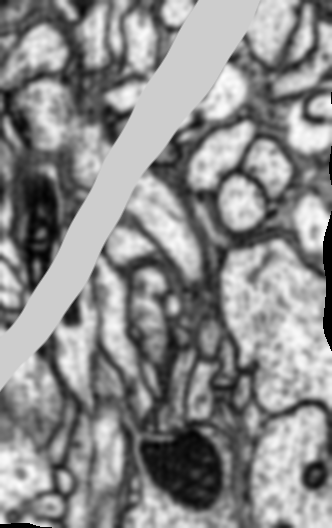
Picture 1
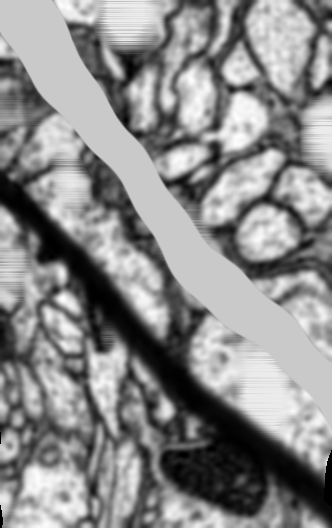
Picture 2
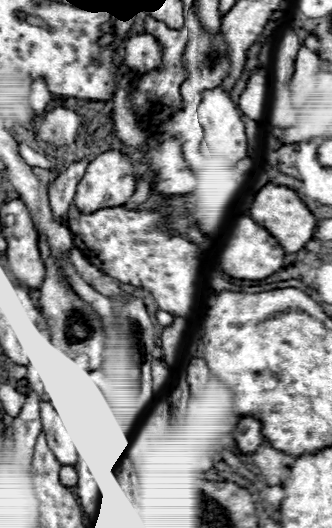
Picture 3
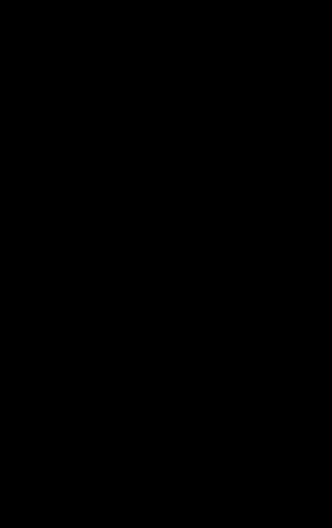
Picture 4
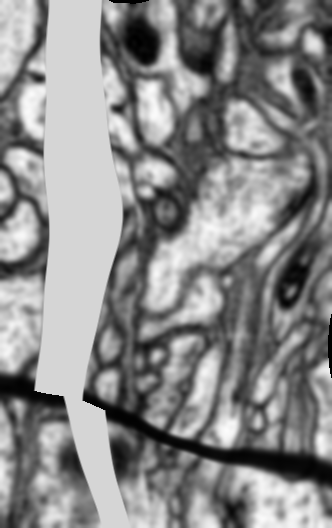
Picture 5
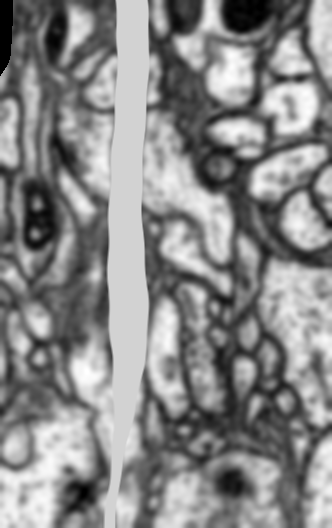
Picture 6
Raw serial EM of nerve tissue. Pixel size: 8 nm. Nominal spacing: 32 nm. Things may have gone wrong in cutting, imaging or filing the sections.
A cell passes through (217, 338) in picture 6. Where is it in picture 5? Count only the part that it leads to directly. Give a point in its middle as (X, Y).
(146, 382)

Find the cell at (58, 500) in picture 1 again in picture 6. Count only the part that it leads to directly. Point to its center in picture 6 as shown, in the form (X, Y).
(75, 523)

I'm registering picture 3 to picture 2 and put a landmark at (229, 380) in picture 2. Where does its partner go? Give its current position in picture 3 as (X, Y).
(248, 363)

